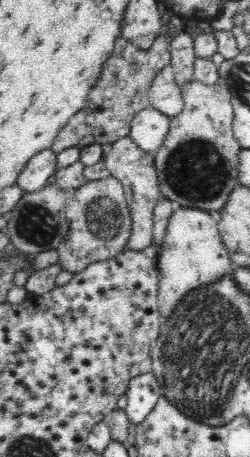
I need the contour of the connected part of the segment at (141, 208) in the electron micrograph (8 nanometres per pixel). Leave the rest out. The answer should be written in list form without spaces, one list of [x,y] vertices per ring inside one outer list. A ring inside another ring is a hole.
[[[124,136],[112,143],[110,152],[102,161],[110,171],[110,176],[122,183],[131,212],[131,235],[126,247],[130,250],[145,249],[153,242],[154,208],[163,198],[155,170],[155,155],[142,150],[130,136]]]

